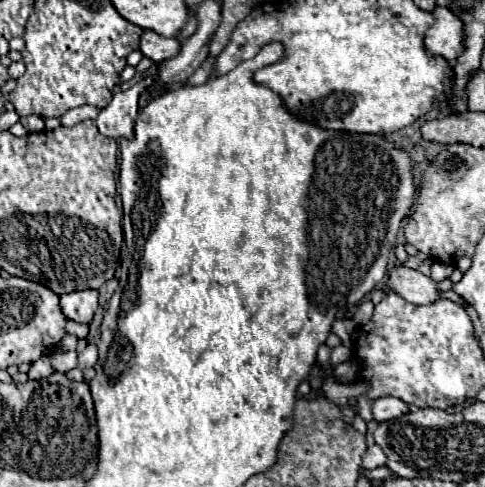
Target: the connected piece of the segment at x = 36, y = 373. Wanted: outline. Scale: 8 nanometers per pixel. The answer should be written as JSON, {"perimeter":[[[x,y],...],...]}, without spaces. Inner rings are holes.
{"perimeter":[[[43,355],[41,359],[37,359],[35,363],[31,363],[31,369],[29,369],[29,379],[45,379],[53,373],[53,367],[49,363],[49,357]]]}

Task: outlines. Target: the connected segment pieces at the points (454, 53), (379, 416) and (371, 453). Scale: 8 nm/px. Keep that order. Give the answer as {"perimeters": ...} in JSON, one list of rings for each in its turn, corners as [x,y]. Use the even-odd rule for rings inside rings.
{"perimeters":[[[[435,7],[433,11],[435,23],[425,33],[425,51],[429,55],[445,57],[447,61],[455,61],[463,51],[463,23],[447,9]]],[[[381,397],[381,399],[375,399],[373,401],[373,417],[375,421],[389,421],[389,419],[397,419],[401,415],[405,415],[411,407],[397,399],[397,397]]],[[[371,445],[371,447],[367,449],[367,453],[363,455],[361,467],[363,467],[363,469],[377,469],[377,467],[383,467],[385,461],[387,461],[387,457],[385,457],[383,449],[381,449],[379,445]]]]}

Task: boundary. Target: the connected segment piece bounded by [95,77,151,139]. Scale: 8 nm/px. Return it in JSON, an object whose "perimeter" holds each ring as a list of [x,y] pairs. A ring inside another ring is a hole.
{"perimeter":[[[151,77],[143,79],[141,83],[129,89],[115,91],[113,101],[105,109],[101,109],[95,119],[95,125],[103,135],[113,139],[131,137],[135,127],[135,117],[139,113],[139,95],[149,83],[151,83]]]}

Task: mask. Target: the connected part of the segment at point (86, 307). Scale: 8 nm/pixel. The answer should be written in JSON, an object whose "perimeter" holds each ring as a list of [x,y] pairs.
{"perimeter":[[[85,289],[79,293],[65,293],[61,297],[61,309],[67,319],[89,323],[97,309],[97,297],[99,297],[99,291],[95,289]]]}

